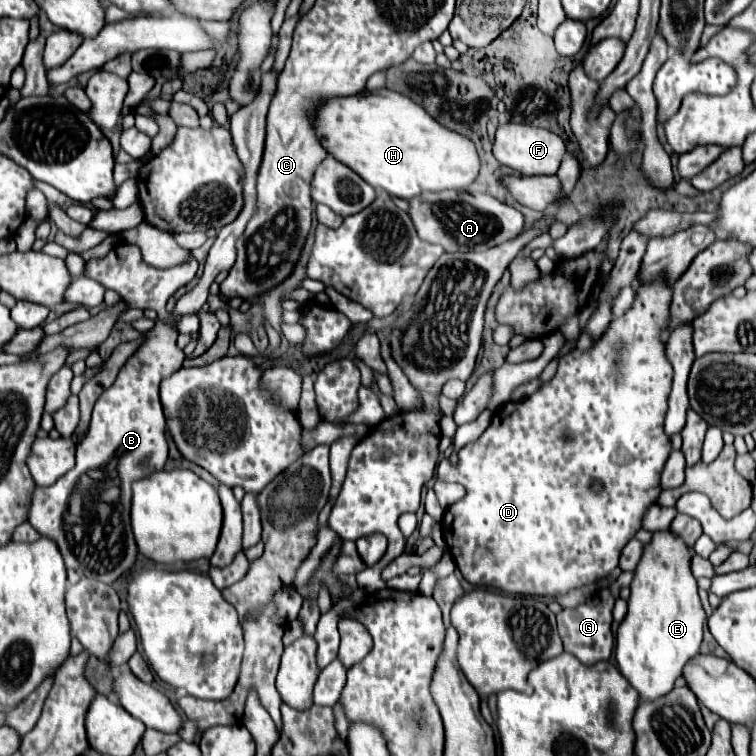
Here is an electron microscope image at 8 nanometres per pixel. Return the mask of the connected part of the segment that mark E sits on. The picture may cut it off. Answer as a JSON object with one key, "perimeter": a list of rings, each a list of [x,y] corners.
{"perimeter":[[[669,530],[655,532],[651,544],[645,546],[645,554],[635,568],[635,578],[631,582],[631,598],[629,598],[629,612],[617,630],[617,646],[615,646],[615,660],[619,672],[629,680],[629,684],[639,692],[639,702],[653,702],[657,698],[667,696],[675,688],[675,680],[683,674],[685,664],[699,654],[701,638],[703,638],[703,624],[705,612],[697,594],[697,582],[689,570],[691,552],[687,544],[681,544],[677,536]]]}

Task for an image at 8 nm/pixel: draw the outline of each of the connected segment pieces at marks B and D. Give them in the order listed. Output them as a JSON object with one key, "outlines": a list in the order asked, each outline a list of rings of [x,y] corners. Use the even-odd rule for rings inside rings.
{"outlines":[[[[159,322],[149,330],[149,340],[123,364],[117,374],[117,380],[109,390],[105,390],[95,408],[87,436],[77,444],[77,464],[65,476],[61,476],[51,486],[35,486],[31,496],[31,506],[27,512],[27,522],[39,532],[49,534],[63,558],[65,566],[77,570],[83,576],[113,584],[123,572],[127,572],[137,556],[137,544],[129,528],[129,500],[131,500],[131,482],[147,476],[153,470],[161,470],[167,462],[167,436],[165,436],[165,414],[159,402],[159,384],[163,378],[171,376],[183,366],[185,354],[175,346],[177,332]]],[[[641,288],[641,292],[635,294],[635,302],[631,310],[615,318],[607,332],[601,336],[599,342],[595,342],[587,352],[573,350],[565,354],[559,360],[557,374],[553,380],[545,382],[539,392],[535,392],[531,398],[521,400],[521,402],[507,402],[501,408],[493,412],[489,428],[481,434],[477,442],[465,444],[459,450],[459,462],[451,464],[449,458],[443,458],[439,462],[437,474],[439,478],[447,482],[459,482],[465,486],[467,494],[449,506],[443,514],[443,538],[451,550],[451,556],[461,570],[463,578],[471,582],[473,586],[489,586],[489,588],[499,588],[509,594],[537,594],[537,596],[555,596],[563,594],[571,588],[579,588],[585,584],[591,584],[603,576],[607,576],[611,570],[617,568],[619,556],[623,546],[637,534],[641,528],[641,518],[647,510],[647,506],[655,504],[661,488],[659,488],[659,476],[663,470],[663,464],[671,452],[671,442],[665,436],[661,428],[661,420],[665,418],[665,408],[667,408],[667,396],[669,396],[669,384],[673,378],[673,372],[669,368],[669,360],[665,360],[665,336],[661,336],[661,324],[665,324],[665,312],[669,312],[669,296],[671,288]],[[565,434],[571,434],[573,440],[565,442]],[[599,478],[603,482],[603,492],[593,492],[591,490],[591,480]]]]}

